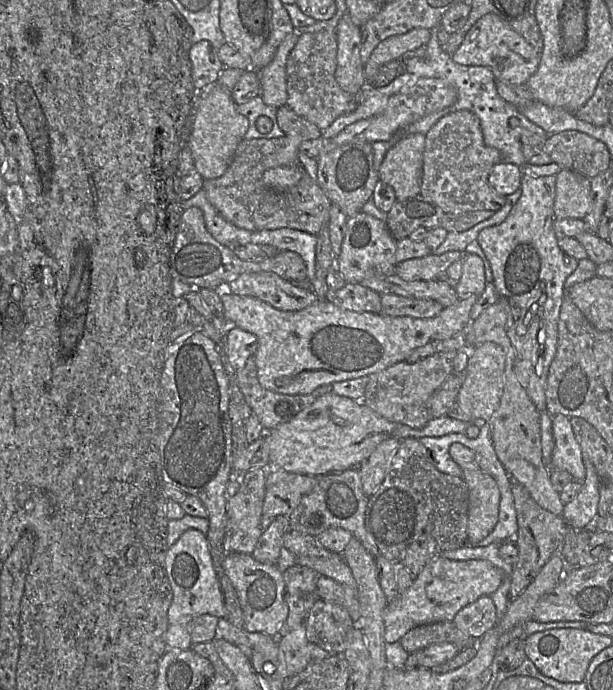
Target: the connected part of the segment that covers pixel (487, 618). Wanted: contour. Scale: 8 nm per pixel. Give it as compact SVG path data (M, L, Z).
M482 596L462 608L455 615L452 623L474 640L479 640L497 624L496 607L490 596Z

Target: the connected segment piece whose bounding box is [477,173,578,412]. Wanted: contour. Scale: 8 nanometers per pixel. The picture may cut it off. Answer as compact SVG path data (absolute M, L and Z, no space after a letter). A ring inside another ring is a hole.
M522 174L522 194L507 217L497 225L483 228L477 241L487 257L499 301L507 314L507 335L515 350L514 371L529 398L540 412L546 411L546 382L558 342L558 320L565 297L564 283L578 266L578 260L565 254L558 246L553 222L556 176Z

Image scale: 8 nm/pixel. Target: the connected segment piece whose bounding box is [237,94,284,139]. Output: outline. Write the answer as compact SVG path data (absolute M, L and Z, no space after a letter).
M261 94L237 105L237 111L249 119L249 128L244 139L276 138L284 135L277 123L277 108L265 104Z

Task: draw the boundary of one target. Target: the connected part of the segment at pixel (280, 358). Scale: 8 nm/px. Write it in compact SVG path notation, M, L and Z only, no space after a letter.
M220 285L215 290L221 297L224 318L231 325L257 337L258 346L253 357L260 385L272 392L293 396L306 395L318 387L335 382L368 376L404 361L418 347L461 336L471 322L470 311L478 298L476 294L469 294L433 317L413 318L354 312L339 308L325 299L318 299L302 310L282 311L260 299L236 295L229 290L228 285Z

